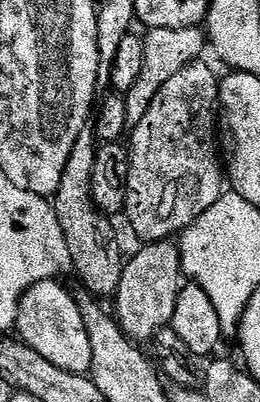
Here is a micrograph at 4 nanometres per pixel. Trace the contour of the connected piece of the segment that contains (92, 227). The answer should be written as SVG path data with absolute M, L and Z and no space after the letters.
M92 131L82 132L71 150L71 158L67 158L67 166L63 166L63 178L59 178L59 190L53 193L51 203L55 214L59 218L59 226L63 226L63 234L67 238L67 246L71 250L76 267L81 268L85 275L84 287L98 297L112 297L120 286L121 275L125 269L126 253L121 253L121 240L113 229L114 221L97 208L92 194L92 182L95 178L95 154L99 147L99 141Z

